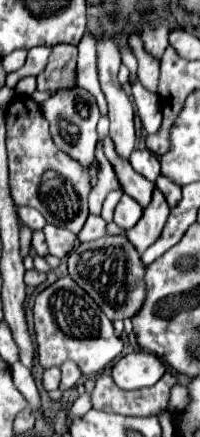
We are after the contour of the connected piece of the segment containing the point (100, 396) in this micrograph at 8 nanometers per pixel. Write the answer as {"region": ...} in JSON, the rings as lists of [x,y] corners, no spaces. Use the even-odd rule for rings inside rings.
{"region":[[[101,374],[97,378],[95,390],[91,392],[91,402],[95,410],[115,412],[127,416],[157,416],[159,410],[167,406],[169,390],[175,386],[175,376],[163,376],[155,386],[145,390],[121,390],[115,386],[109,374]]]}

